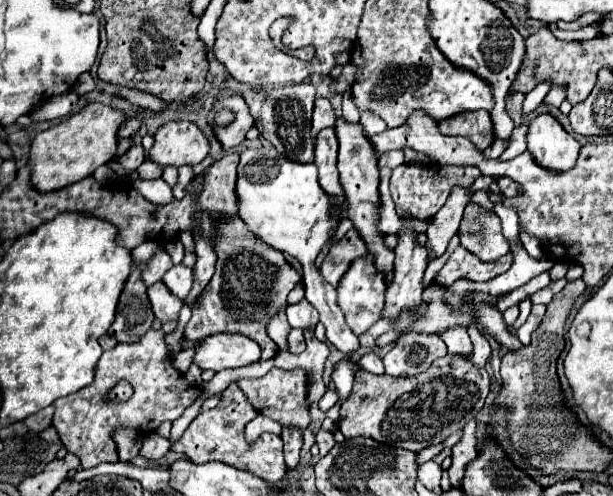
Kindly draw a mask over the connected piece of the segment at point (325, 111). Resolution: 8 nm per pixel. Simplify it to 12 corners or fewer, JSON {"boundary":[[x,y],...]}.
{"boundary":[[315,99],[313,129],[335,125],[335,111],[329,99]]}

